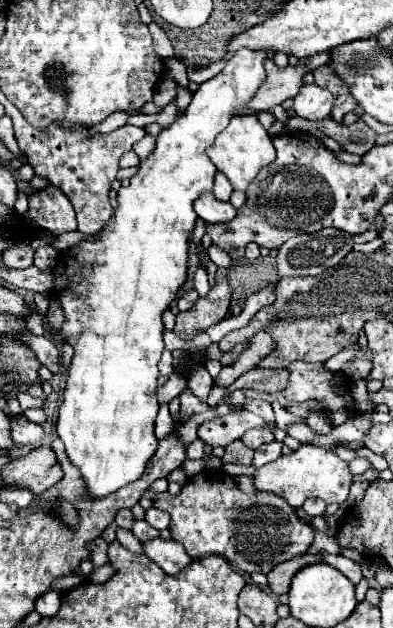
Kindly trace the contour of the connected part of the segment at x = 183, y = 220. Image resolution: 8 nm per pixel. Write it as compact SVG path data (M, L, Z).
M241 49L227 61L225 69L217 77L201 83L193 93L193 101L185 115L159 133L157 147L139 163L139 171L131 177L129 187L117 191L119 205L103 231L99 231L95 239L85 239L63 251L53 267L55 299L61 303L65 321L59 331L49 329L49 335L57 345L69 343L75 349L63 391L63 405L59 409L57 435L65 445L69 461L79 467L87 491L95 497L105 497L139 479L157 451L157 437L153 429L159 409L157 363L163 353L161 315L169 309L187 279L187 245L197 221L193 201L203 191L213 189L217 169L205 151L221 129L227 127L229 119L241 111L245 103L249 103L257 87L265 81L265 57L269 57L265 51Z

